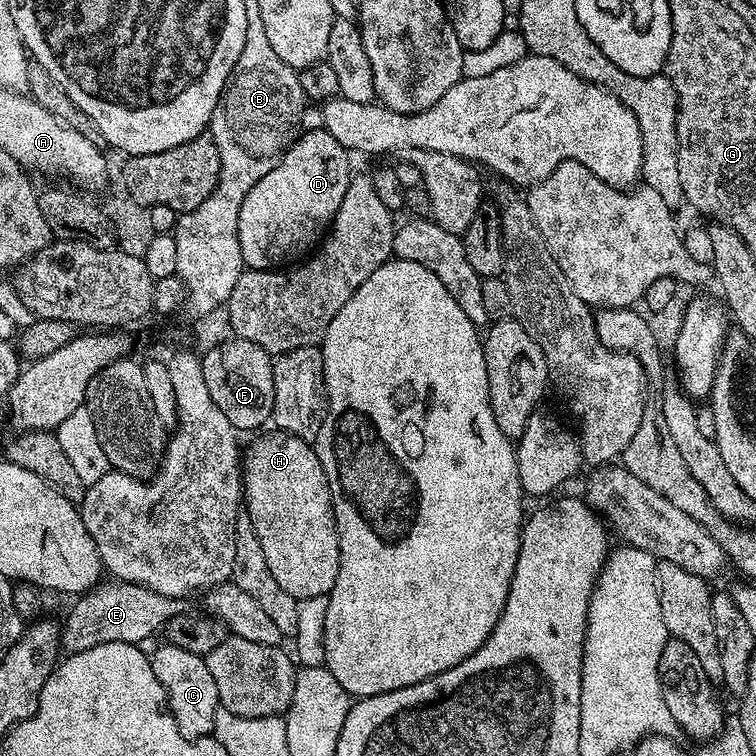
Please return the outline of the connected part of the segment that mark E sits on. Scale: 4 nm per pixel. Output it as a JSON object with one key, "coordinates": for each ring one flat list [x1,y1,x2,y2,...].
{"coordinates":[[124,580,115,582,101,582,91,592,81,595,75,601,76,604,68,612,68,617,62,620,60,629,60,647,65,653,81,652,90,650,90,646,102,646,106,642,126,642,127,644,143,645,143,640,148,640,156,631,167,625,171,616,179,616,189,611,189,601,184,598,158,594,141,584,127,584]]}

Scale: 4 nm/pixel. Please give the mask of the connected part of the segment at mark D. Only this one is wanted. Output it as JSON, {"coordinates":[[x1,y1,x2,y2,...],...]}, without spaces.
{"coordinates":[[316,126,313,132,305,131,289,148,287,154,246,194,242,214,238,214,238,242,242,258,249,269,276,270,287,260,299,261,319,245,327,233,338,206,346,194,350,179,349,153]]}

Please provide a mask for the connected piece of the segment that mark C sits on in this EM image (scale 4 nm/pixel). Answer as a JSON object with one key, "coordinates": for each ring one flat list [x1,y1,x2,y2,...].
{"coordinates":[[161,642,156,649,151,649,150,659,154,678,162,682,166,690,168,708,172,711,174,722,178,722,178,730,187,740,203,740,212,736,214,718,220,709,218,686,210,674,210,666,205,657,190,654,190,650,182,650,182,646,174,646]]}

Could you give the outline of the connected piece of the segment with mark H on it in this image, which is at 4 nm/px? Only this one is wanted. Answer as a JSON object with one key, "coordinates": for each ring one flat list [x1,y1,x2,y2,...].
{"coordinates":[[279,430,265,431,249,448,242,452,242,504,250,522,254,522,254,534,262,542,262,554,266,554,266,566,278,581,278,586,298,600,327,596,338,578,340,565,340,539,332,509,332,495,320,455,309,441]]}

